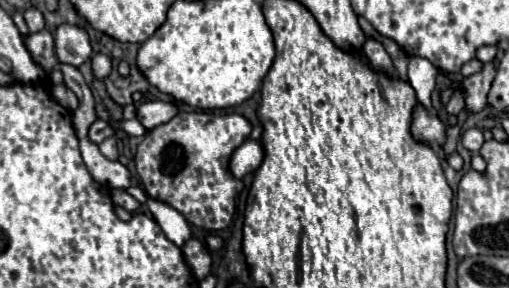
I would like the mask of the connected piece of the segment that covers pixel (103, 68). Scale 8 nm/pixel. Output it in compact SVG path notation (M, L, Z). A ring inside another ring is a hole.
M96 54L92 56L92 70L94 70L94 76L100 80L104 76L110 74L110 68L112 68L112 62L106 54Z

